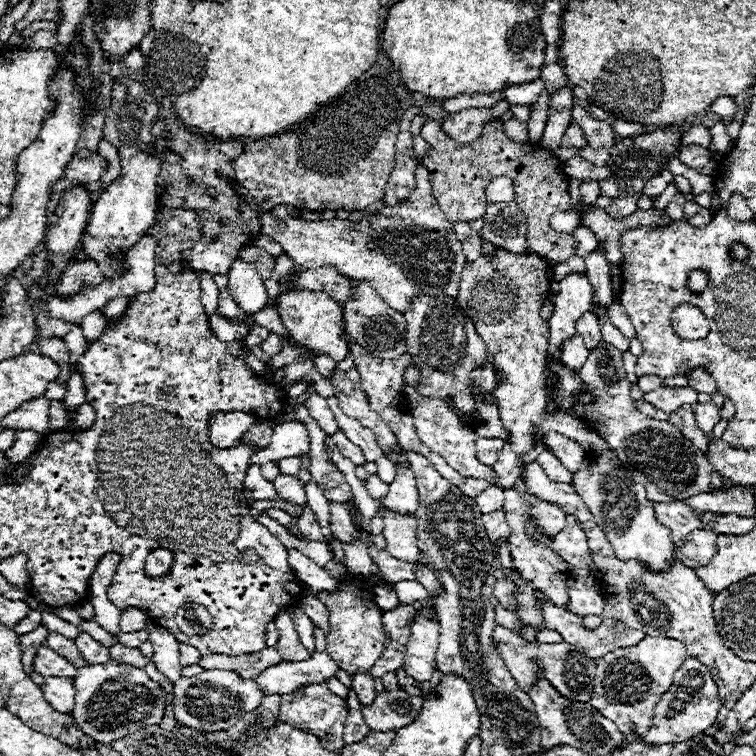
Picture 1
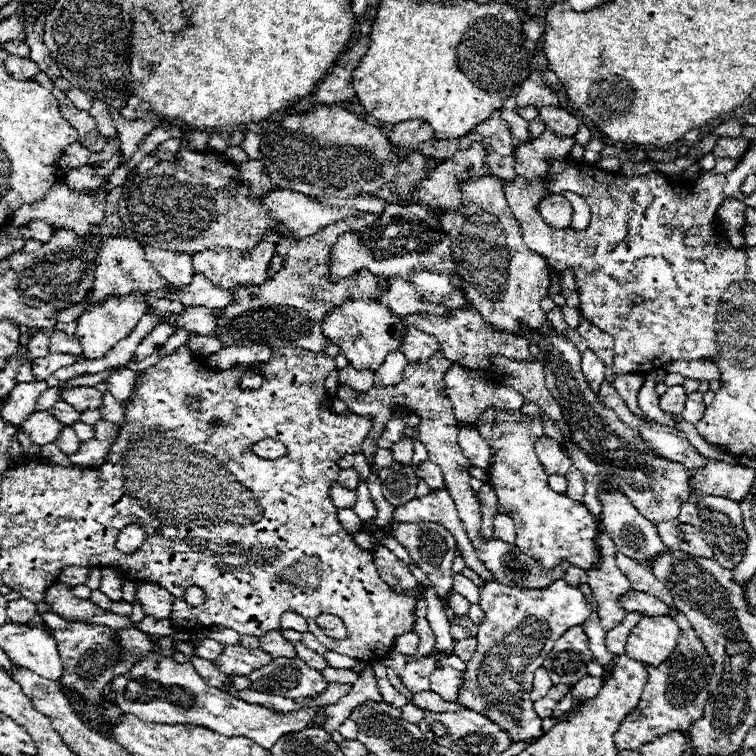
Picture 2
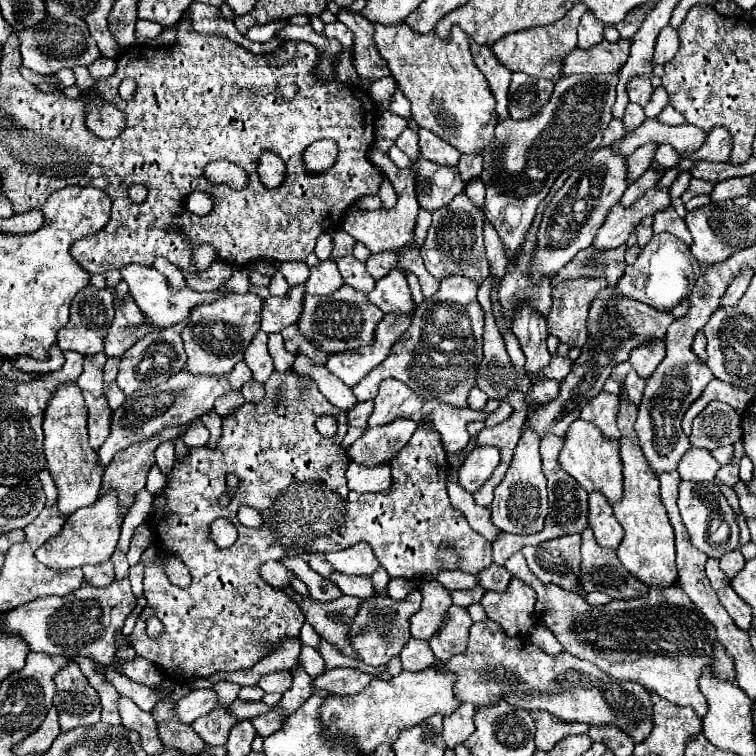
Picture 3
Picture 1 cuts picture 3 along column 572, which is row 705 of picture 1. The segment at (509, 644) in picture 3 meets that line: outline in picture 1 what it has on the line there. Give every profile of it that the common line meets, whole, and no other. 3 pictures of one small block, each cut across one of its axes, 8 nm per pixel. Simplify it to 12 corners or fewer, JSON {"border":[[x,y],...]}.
{"border":[[688,658],[654,708],[648,744],[678,744],[718,716],[710,670]]}

